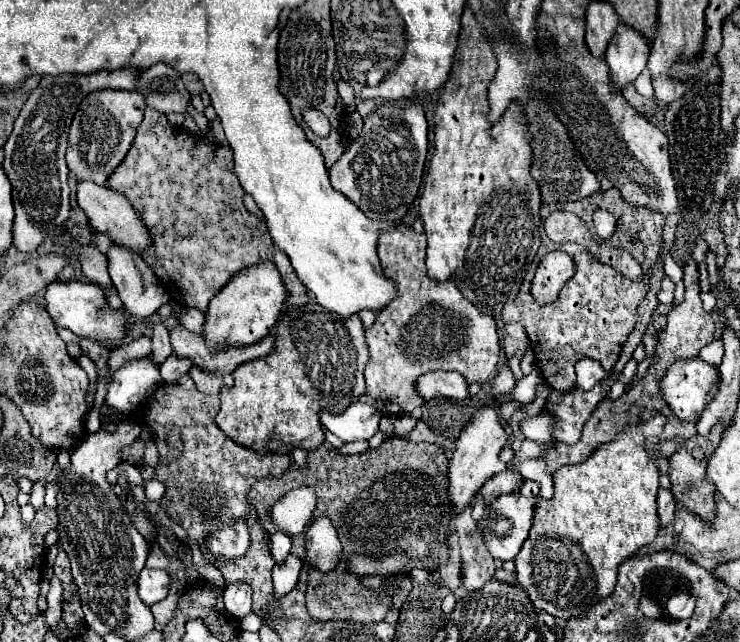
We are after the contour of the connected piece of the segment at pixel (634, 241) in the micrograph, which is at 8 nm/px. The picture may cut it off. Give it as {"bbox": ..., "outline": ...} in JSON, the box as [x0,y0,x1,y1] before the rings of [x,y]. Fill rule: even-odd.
{"bbox":[565,188,665,272],"outline":[[[617,188],[605,190],[605,192],[597,192],[589,198],[583,198],[579,202],[571,202],[565,206],[565,210],[575,212],[581,220],[585,220],[585,224],[589,224],[589,228],[593,228],[593,214],[597,208],[603,208],[607,212],[611,212],[617,218],[617,224],[621,226],[619,230],[613,232],[611,240],[621,242],[621,248],[627,248],[637,260],[641,260],[641,264],[645,266],[645,272],[651,272],[651,268],[661,262],[661,248],[663,248],[663,226],[665,226],[665,216],[659,212],[653,212],[645,206],[633,206],[627,200],[623,200],[621,192]]]}

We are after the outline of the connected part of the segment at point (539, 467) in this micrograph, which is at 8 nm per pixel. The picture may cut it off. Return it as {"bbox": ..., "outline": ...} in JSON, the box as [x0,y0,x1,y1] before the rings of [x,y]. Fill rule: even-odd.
{"bbox":[509,458,553,498],"outline":[[[539,458],[535,460],[525,460],[525,462],[517,462],[517,464],[509,464],[509,470],[515,470],[519,474],[525,474],[527,480],[535,480],[539,482],[541,490],[539,490],[539,498],[553,498],[553,484],[551,484],[551,476],[545,470],[545,462],[541,462]]]}

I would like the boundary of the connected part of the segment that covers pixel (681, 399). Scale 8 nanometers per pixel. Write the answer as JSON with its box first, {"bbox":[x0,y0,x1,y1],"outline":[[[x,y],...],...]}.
{"bbox":[661,358,719,422],"outline":[[[699,358],[673,364],[661,380],[661,396],[683,422],[697,422],[705,410],[705,396],[719,380],[719,370]]]}

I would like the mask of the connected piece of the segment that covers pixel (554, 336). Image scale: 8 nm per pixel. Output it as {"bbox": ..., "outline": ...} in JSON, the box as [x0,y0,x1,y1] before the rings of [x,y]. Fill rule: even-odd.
{"bbox":[501,230,647,392],"outline":[[[541,230],[541,248],[529,267],[519,296],[509,300],[501,312],[503,324],[519,322],[523,324],[531,348],[537,358],[543,382],[559,392],[567,392],[575,386],[575,362],[581,358],[597,360],[605,372],[613,368],[619,352],[623,348],[631,330],[637,322],[637,306],[647,294],[647,284],[637,284],[621,276],[615,268],[597,262],[581,244],[555,244]],[[563,250],[575,262],[575,274],[565,282],[559,292],[559,298],[553,304],[537,304],[531,296],[531,280],[535,275],[543,252]]]}

